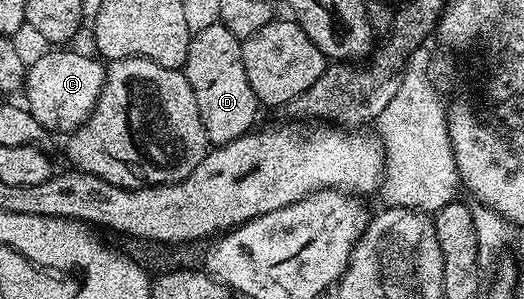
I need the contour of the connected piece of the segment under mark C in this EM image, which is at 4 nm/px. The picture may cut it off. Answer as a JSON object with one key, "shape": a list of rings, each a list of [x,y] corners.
{"shape":[[[49,50],[42,54],[42,58],[27,65],[22,89],[23,103],[28,113],[49,133],[71,134],[88,121],[88,115],[102,94],[106,71],[105,61],[92,56],[83,56],[80,52]]]}

